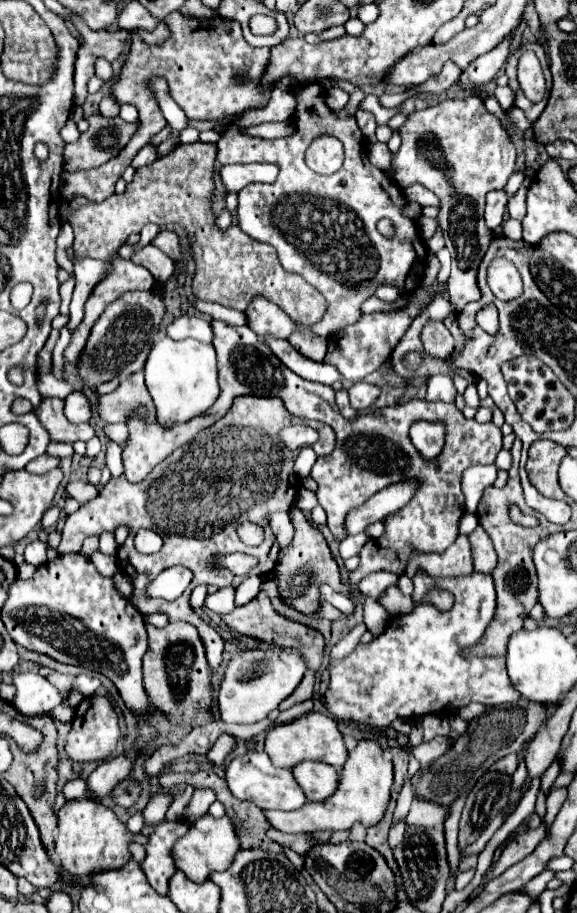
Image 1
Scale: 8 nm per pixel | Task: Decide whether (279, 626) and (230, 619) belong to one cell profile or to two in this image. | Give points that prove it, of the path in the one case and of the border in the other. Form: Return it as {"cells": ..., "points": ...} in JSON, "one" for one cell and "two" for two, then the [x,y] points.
{"cells":"one","points":[[255,629]]}

